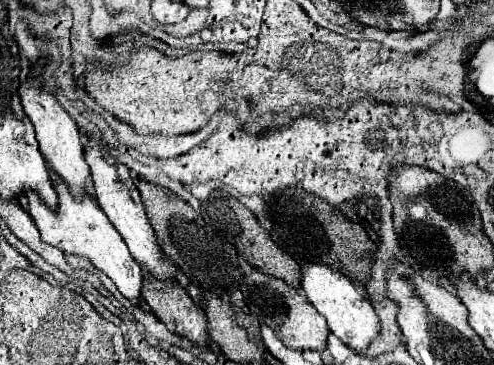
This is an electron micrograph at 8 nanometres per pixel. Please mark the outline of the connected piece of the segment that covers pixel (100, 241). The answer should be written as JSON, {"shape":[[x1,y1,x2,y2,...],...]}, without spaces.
{"shape":[[51,172,51,180,53,180,53,188,57,192,57,206,55,208,47,206,39,198,37,192,33,192,33,190,25,192,25,196,29,200,29,216,33,218,37,230,41,234,41,240,51,246,57,246,65,254,87,256,95,268,103,270,115,282,115,286,119,288,119,292,123,296,127,296,133,304,139,306,141,304,143,274,141,274,139,264,129,254,127,244,123,242,121,234,109,222,109,218,105,216,105,212,101,210,101,206,93,198,93,194,85,194,83,200,75,200,75,196,69,192,69,186,61,180,61,176]]}

